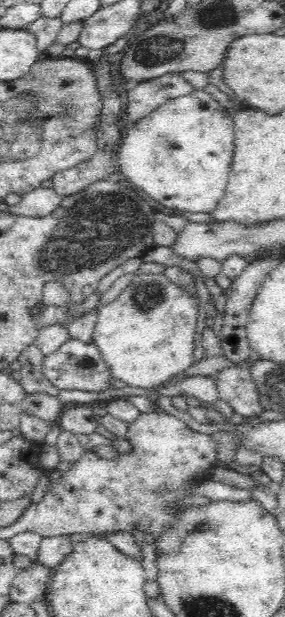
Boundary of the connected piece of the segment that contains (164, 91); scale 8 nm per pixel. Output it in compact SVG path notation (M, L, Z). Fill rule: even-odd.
M166 74L132 85L124 94L128 101L126 120L128 124L139 122L172 98L188 95L194 90L194 86L186 82L181 74Z

